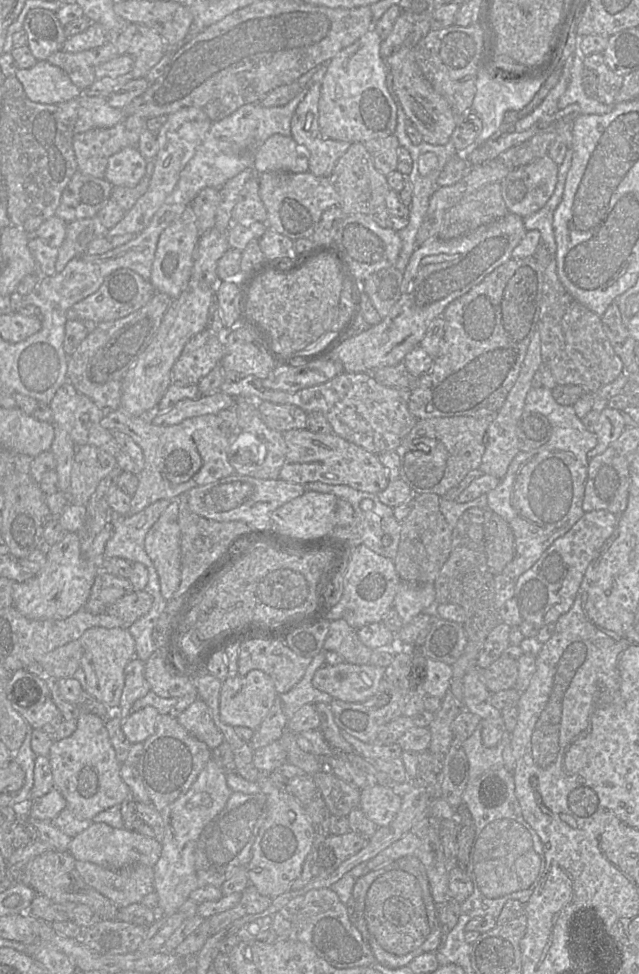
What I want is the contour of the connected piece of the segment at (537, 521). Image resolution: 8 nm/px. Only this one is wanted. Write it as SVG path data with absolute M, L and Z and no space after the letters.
M532 387L527 393L524 410L543 414L551 425L551 437L536 449L520 451L498 486L487 493L487 508L502 517L514 534L515 555L502 572L513 580L530 569L548 547L584 515L587 453L597 445L597 435L585 428L571 405L558 404L551 389Z

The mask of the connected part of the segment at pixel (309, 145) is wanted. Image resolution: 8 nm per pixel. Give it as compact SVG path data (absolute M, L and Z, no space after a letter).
M321 83L313 84L298 104L291 118L291 137L308 157L308 171L318 177L329 177L351 143L324 138L321 134L318 110L320 86Z

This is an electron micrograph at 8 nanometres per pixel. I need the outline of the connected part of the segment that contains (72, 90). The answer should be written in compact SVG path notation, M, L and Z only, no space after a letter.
M38 61L29 69L16 71L16 78L23 86L26 96L33 102L56 104L78 99L82 94L69 76L48 61Z

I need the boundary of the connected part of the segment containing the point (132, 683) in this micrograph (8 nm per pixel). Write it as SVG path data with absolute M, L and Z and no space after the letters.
M134 657L125 667L125 682L120 698L120 704L113 708L109 718L125 719L131 713L134 702L144 697L150 690L150 685L144 676L145 662Z

